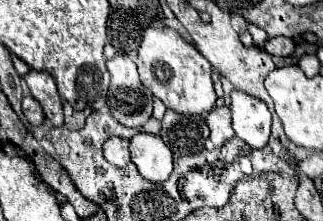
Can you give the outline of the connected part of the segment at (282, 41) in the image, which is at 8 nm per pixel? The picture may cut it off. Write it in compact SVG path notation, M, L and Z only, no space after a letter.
M273 37L273 39L267 39L263 49L267 49L267 53L271 53L275 57L291 57L295 47L297 47L297 43L291 37Z

